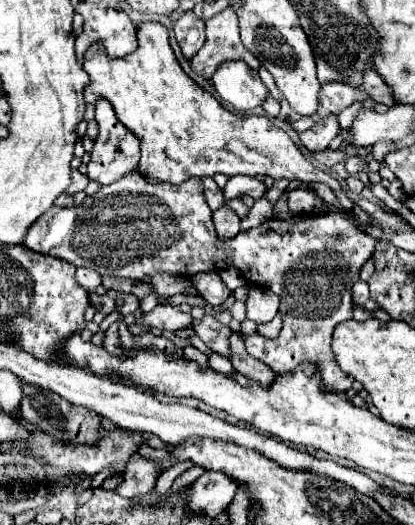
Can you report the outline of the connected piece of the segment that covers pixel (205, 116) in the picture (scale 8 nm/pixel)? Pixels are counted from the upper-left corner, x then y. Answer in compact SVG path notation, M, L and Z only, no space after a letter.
M146 21L138 27L138 49L126 57L112 59L106 55L106 51L100 45L94 45L86 51L86 63L84 71L90 77L90 85L86 91L86 103L92 103L98 97L104 97L112 103L116 117L120 123L130 129L140 139L140 173L144 177L152 177L158 181L168 183L182 183L190 177L212 177L216 173L224 175L268 175L272 179L288 179L288 181L300 181L302 189L312 189L316 183L326 183L336 197L342 203L342 211L356 215L358 225L370 225L370 217L356 207L348 197L342 185L328 175L326 171L314 167L306 161L298 145L290 139L286 131L276 127L268 117L264 115L236 115L224 109L208 91L204 91L198 83L194 83L178 65L172 47L168 43L168 31L160 23Z

